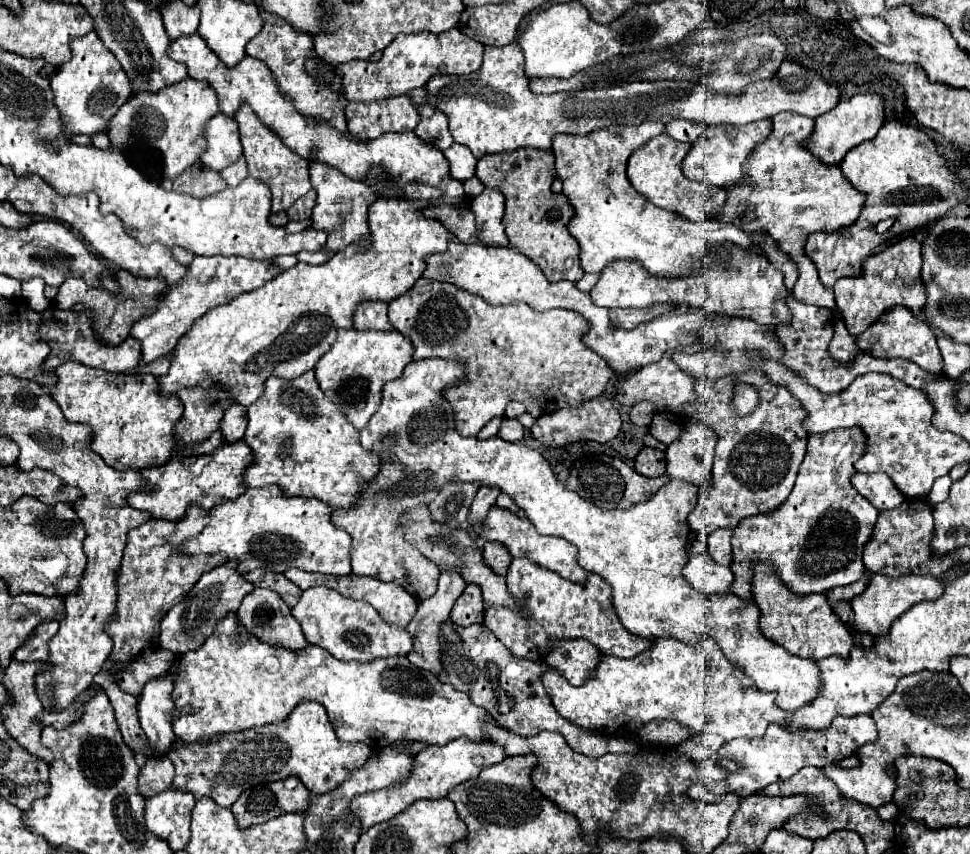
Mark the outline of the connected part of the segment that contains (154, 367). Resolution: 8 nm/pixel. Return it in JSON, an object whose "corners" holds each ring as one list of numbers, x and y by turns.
{"corners":[[173,352,171,354,167,354,167,356,161,356,161,358,157,358,157,360,153,360,153,364,151,364,151,374,153,376,165,376,167,372,169,372,169,360,171,360,171,356,173,356]]}

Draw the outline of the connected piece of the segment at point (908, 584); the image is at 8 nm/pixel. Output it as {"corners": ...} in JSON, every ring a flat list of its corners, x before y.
{"corners":[[875,574,869,582,869,588,861,596,855,596,851,600,851,608,855,610,855,622,853,628,859,632,871,632,873,636,887,636,891,630,891,624,905,614,913,604,919,604,923,600,937,600,943,594,945,586,935,576,901,576,901,578,889,578]]}

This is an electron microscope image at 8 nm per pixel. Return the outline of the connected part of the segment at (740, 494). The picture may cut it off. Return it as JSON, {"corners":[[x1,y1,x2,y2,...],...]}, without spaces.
{"corners":[[749,370,735,378,755,384,759,390,761,404,753,414,737,416,733,412,733,376,717,378,713,382,699,380,695,390,701,402,683,410,685,420,691,418,703,420,709,426,713,424,715,432,719,434,713,464,713,484,699,490,699,502,689,514,691,528,705,534,713,534,717,528,737,528,743,518,777,510,793,490,797,470,807,448,807,430,803,428,807,412,785,386,773,384,761,370]]}

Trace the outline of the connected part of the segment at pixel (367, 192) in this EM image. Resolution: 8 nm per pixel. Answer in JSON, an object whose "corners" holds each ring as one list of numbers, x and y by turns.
{"corners":[[319,160,311,162,309,174,311,174,311,184,317,190,317,204,313,208,311,220,313,220,313,228,317,230,323,228,325,232,329,232,327,246,325,246,329,250,329,256,335,254,333,248,345,248,357,240,369,238,371,232,367,224,367,210,371,202,377,200,379,192,383,192,391,184,389,176,379,168,373,168,365,180,353,180,343,172,339,172,335,166,329,166]]}

